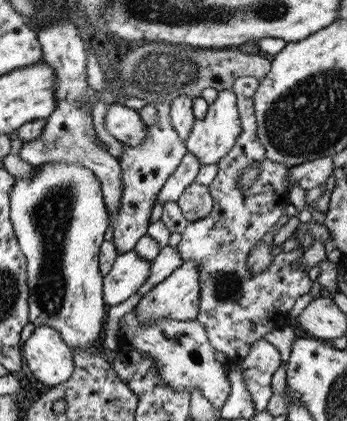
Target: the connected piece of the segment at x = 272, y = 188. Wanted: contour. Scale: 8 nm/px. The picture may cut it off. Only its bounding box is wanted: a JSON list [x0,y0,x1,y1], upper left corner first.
[176,76,316,358]

